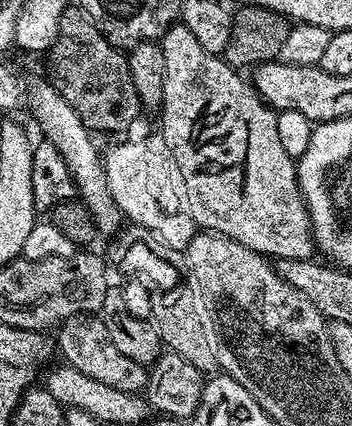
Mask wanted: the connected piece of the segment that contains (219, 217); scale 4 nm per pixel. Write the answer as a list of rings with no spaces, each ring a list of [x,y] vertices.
[[[176,21],[164,32],[161,42],[165,53],[165,93],[163,94],[163,106],[161,108],[161,116],[163,115],[161,134],[169,145],[171,156],[175,158],[175,170],[183,179],[183,188],[187,190],[187,196],[189,197],[189,213],[193,217],[196,228],[207,233],[223,235],[226,239],[237,241],[241,245],[253,249],[258,255],[270,257],[272,260],[312,258],[313,252],[316,250],[315,241],[309,226],[307,206],[303,204],[303,197],[299,193],[297,163],[293,155],[291,159],[286,145],[283,144],[283,135],[279,132],[280,116],[263,102],[263,98],[254,86],[248,80],[246,83],[239,76],[242,74],[232,67],[226,59],[213,53],[205,53],[205,49],[201,49],[201,44],[197,42],[197,37],[193,37],[193,33],[189,33],[189,29],[185,29],[185,25],[181,21]]]

